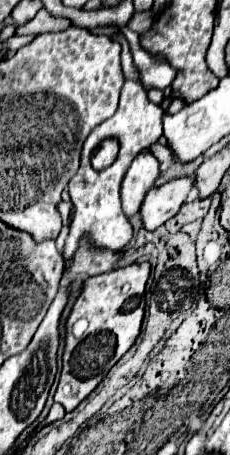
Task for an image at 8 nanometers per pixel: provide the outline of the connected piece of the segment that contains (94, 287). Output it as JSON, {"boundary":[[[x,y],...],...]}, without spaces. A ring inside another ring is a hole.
{"boundary":[[[132,264],[84,280],[82,290],[66,320],[66,346],[62,354],[60,384],[54,400],[72,412],[104,380],[108,370],[132,348],[144,320],[144,288],[150,276],[150,264]]]}

